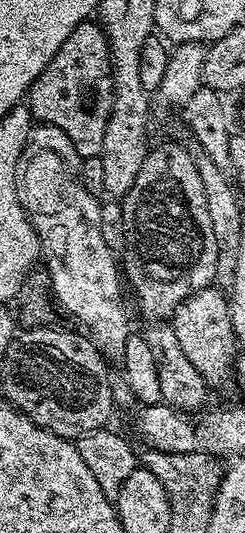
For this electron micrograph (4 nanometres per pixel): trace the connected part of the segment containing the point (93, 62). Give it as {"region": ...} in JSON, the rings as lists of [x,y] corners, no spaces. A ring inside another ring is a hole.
{"region":[[[96,21],[79,23],[62,41],[62,49],[54,53],[50,65],[28,90],[26,106],[33,120],[57,127],[70,137],[81,160],[97,158],[102,153],[102,137],[106,137],[106,121],[110,121],[114,85],[112,84],[112,58],[104,28]]]}

